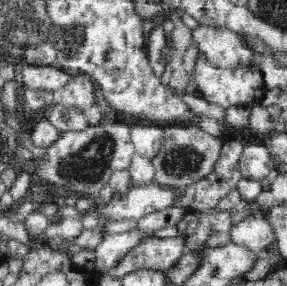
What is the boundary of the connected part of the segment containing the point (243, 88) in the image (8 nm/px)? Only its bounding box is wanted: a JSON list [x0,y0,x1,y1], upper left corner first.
[191,52,266,109]

